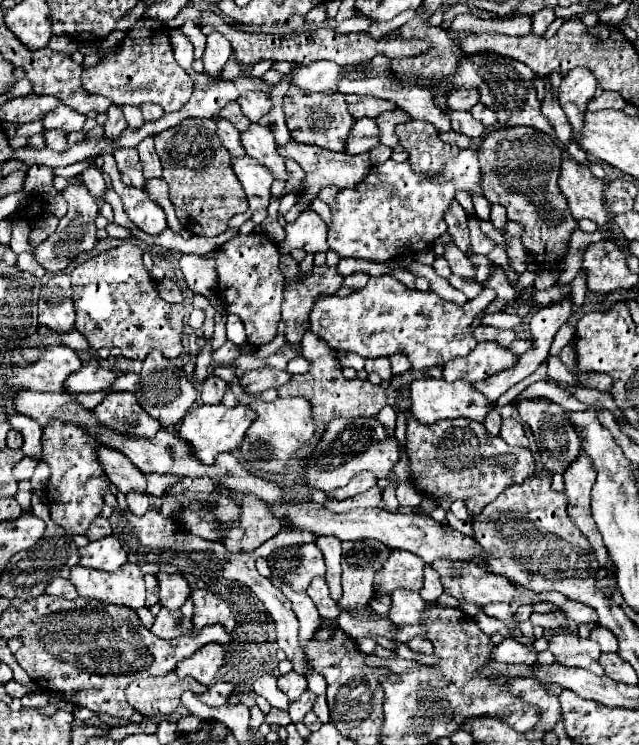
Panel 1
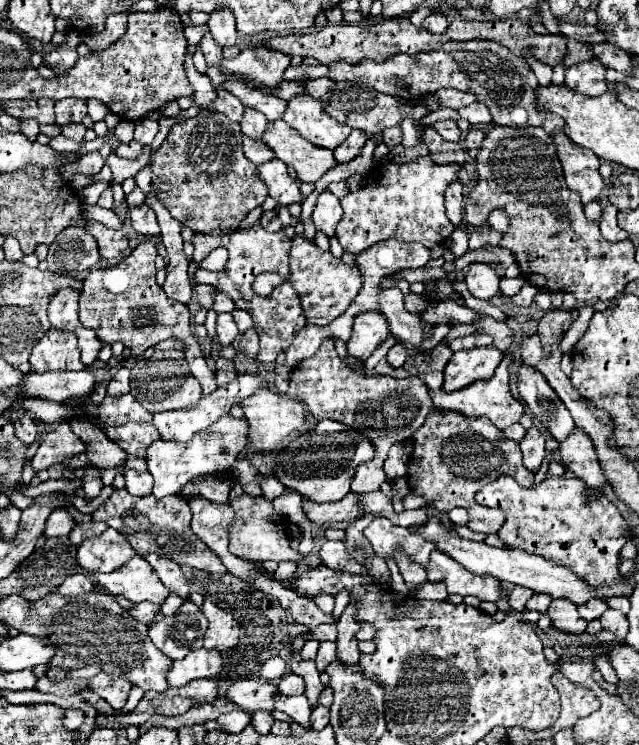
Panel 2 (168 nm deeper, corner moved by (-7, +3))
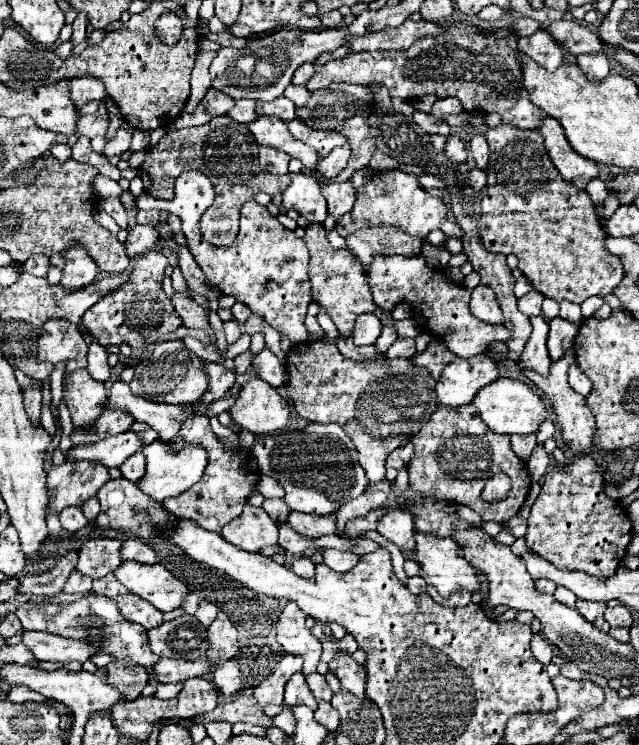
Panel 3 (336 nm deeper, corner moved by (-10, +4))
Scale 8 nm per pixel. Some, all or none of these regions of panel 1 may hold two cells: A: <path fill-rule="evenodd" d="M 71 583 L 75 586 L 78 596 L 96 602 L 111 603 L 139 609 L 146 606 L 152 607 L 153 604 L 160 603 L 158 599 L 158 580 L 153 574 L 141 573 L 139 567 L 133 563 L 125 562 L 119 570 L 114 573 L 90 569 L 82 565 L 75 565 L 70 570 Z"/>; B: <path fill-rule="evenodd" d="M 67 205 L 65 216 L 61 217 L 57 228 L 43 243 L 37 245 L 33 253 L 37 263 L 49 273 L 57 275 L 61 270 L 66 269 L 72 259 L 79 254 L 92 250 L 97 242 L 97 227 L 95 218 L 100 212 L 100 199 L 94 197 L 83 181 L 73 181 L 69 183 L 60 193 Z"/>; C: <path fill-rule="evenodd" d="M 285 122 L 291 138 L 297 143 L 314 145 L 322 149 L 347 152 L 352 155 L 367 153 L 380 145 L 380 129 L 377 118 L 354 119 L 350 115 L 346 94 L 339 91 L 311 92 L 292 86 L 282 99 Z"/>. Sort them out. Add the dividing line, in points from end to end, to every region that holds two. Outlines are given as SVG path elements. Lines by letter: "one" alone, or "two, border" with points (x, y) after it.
A: two, border (144, 574), (145, 590), (145, 605)
B: one
C: two, border (356, 120), (352, 124), (348, 137), (345, 140), (345, 151)

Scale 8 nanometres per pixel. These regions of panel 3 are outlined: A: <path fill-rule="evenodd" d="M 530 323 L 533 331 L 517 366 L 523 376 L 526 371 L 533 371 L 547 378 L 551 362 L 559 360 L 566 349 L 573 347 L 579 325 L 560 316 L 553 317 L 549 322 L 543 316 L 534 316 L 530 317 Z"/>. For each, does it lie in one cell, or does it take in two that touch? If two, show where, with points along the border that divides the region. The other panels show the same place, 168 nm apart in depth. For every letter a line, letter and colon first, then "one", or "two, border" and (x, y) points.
A: two, border (548, 322), (545, 345), (548, 355), (552, 360)

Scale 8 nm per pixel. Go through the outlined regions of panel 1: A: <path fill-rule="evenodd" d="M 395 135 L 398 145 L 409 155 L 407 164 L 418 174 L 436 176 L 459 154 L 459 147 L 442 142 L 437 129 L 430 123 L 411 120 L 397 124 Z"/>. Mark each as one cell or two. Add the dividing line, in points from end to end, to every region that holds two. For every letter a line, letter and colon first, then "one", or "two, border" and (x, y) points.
A: one

